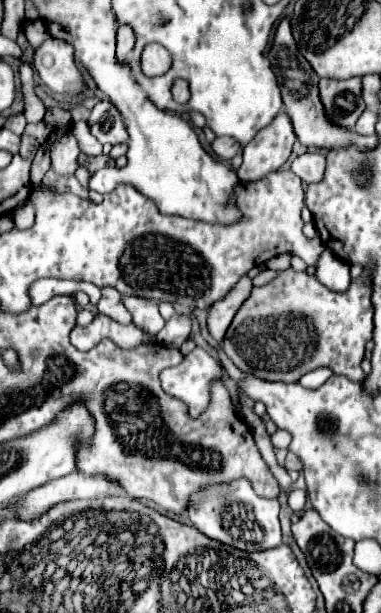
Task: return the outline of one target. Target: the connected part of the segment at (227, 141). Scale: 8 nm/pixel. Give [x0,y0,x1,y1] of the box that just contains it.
[212,136,240,160]

